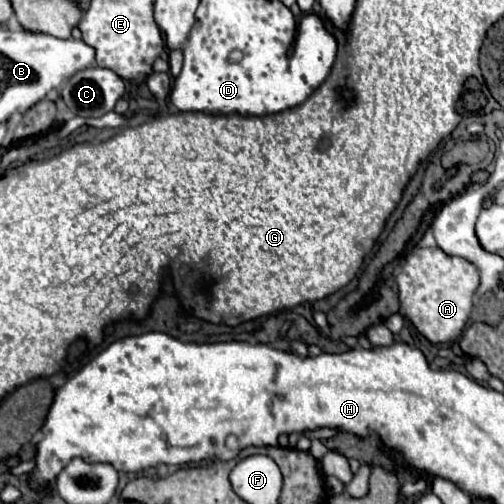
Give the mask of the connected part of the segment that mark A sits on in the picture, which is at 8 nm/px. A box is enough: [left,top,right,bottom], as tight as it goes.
[397,248,479,344]

